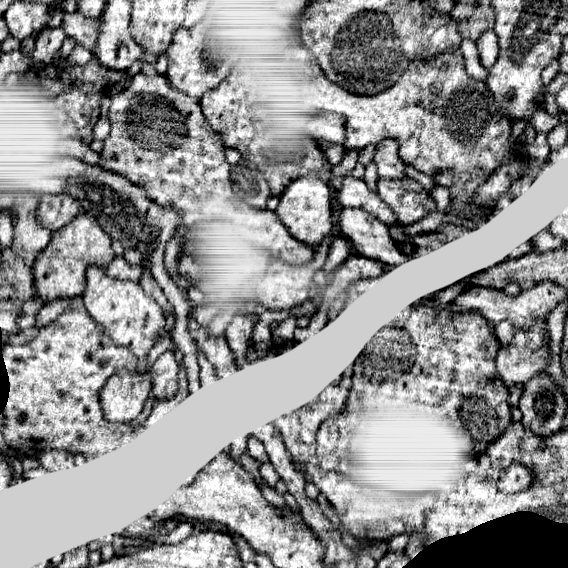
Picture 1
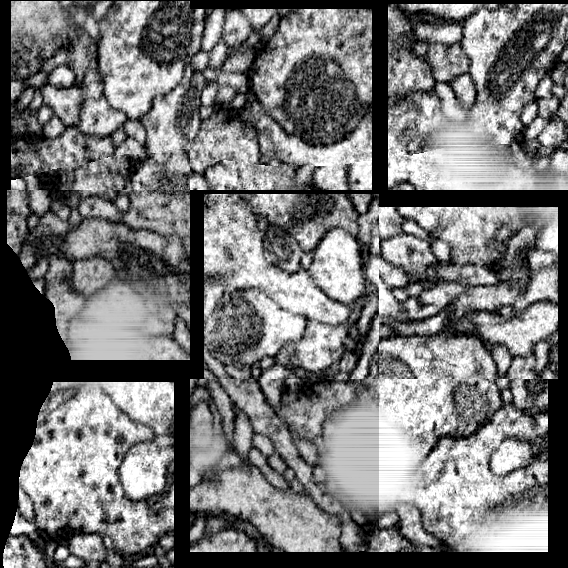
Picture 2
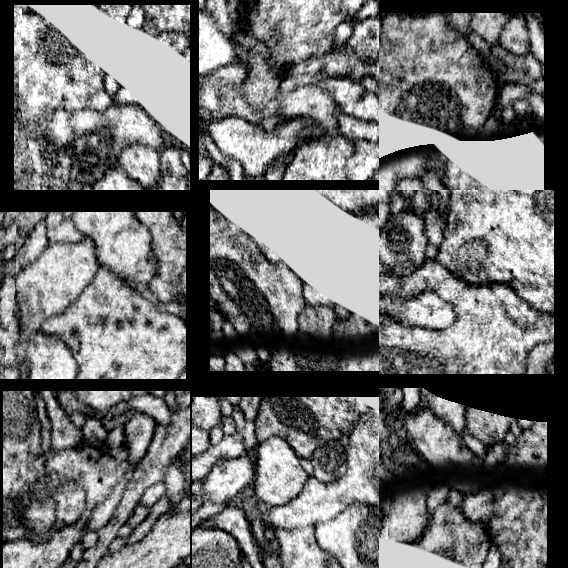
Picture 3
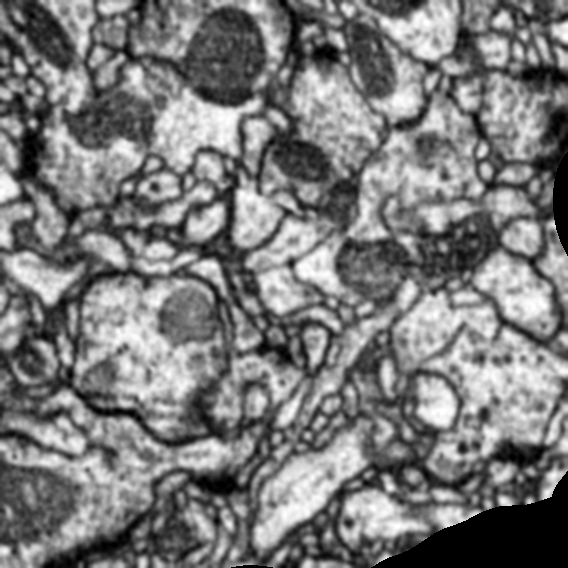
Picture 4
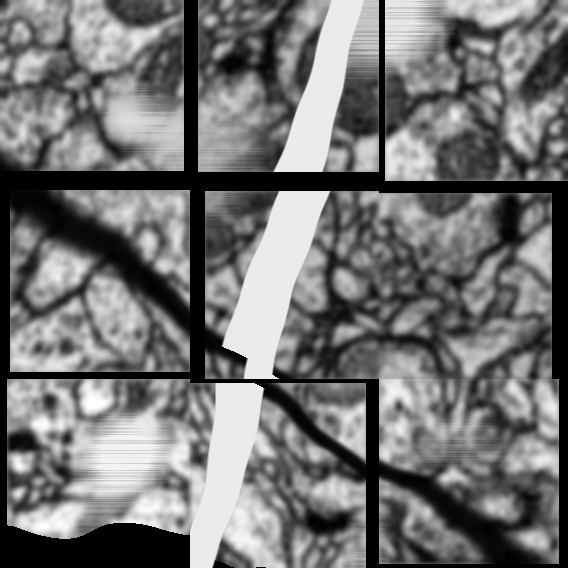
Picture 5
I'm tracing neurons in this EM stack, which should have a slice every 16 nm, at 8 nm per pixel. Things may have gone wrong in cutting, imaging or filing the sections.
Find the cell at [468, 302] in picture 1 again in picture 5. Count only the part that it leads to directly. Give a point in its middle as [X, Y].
[475, 349]

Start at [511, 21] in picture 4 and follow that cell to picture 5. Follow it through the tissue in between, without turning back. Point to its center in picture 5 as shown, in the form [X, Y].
[19, 34]

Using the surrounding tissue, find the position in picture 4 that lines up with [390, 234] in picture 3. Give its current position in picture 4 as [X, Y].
[24, 358]

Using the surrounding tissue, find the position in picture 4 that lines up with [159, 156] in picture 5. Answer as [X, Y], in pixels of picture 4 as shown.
[374, 140]

